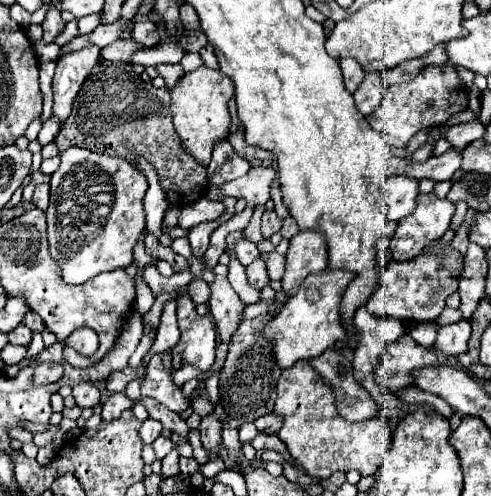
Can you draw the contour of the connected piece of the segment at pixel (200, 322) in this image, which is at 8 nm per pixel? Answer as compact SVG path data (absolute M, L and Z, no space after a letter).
M185 293L177 297L177 325L181 339L175 351L185 365L195 365L199 371L209 371L215 361L215 325L209 317L201 317L195 311L193 299Z

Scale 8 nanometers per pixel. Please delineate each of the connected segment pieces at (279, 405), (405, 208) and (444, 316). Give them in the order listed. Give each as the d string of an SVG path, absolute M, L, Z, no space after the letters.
M297 361L295 367L281 373L277 383L275 413L283 417L283 427L277 433L287 445L289 453L309 475L327 479L335 471L359 471L361 475L373 475L385 453L391 449L392 430L383 419L369 419L365 423L347 423L335 411L333 389L317 375L309 361Z
M393 175L383 181L381 191L385 195L385 203L389 207L387 217L391 221L401 221L409 213L415 211L415 201L419 195L419 181L407 175Z
M445 309L441 313L441 317L437 317L437 325L443 327L443 325L449 325L449 323L457 323L461 321L461 311L459 309Z

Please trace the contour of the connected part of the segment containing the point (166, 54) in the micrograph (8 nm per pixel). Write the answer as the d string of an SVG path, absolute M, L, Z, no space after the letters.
M167 41L167 43L159 43L151 49L143 49L139 53L133 55L133 59L129 61L131 65L159 65L159 63L179 63L183 57L183 49L177 41Z

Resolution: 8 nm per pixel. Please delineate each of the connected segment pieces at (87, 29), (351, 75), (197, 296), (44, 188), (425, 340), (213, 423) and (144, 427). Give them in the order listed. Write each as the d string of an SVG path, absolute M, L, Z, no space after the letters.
M93 13L93 15L87 15L87 17L81 17L79 21L77 21L77 29L79 29L79 33L81 35L85 35L91 33L97 25L101 23L101 19L99 19L99 15L97 13Z
M351 57L341 59L339 65L341 65L341 73L343 73L345 89L347 89L349 93L353 93L353 91L361 85L361 81L363 81L363 77L365 77L365 71L361 69L361 65L357 65L355 61L351 61Z
M193 279L191 283L189 283L189 291L187 291L189 295L193 295L193 299L195 299L195 303L207 303L209 301L209 285L203 281L203 279Z
M41 183L35 187L35 193L33 193L33 199L31 199L33 207L45 211L47 205L49 205L49 185L47 183Z
M417 323L417 325L411 327L409 335L421 347L433 349L433 343L435 343L435 337L437 337L437 325L433 325L433 323Z
M207 415L199 427L201 443L207 453L219 453L221 447L221 421L215 415Z
M149 417L142 422L139 433L145 443L152 444L153 441L161 435L162 429L161 423Z

